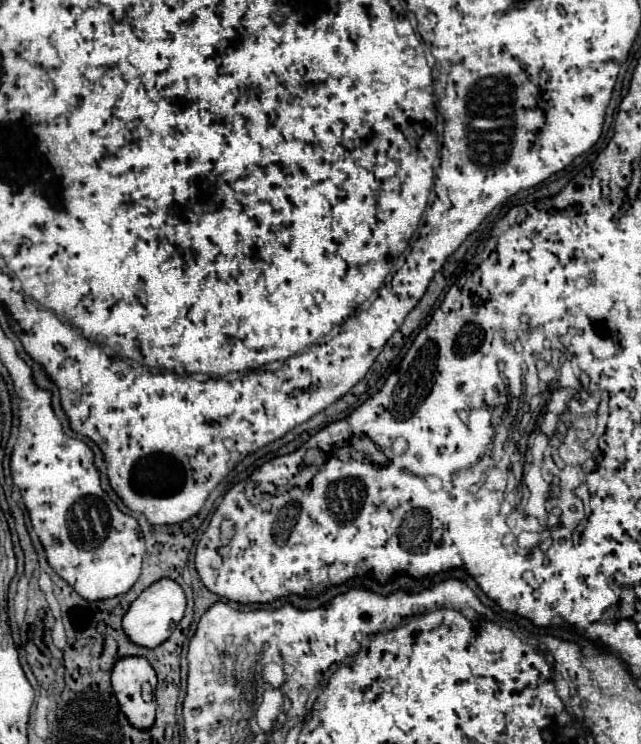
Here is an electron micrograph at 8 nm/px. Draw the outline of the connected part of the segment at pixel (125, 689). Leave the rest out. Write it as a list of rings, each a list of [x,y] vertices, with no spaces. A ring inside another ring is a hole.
[[[142,656],[120,658],[112,670],[112,688],[118,704],[132,726],[150,728],[154,724],[156,704],[146,704],[140,696],[144,682],[156,684],[156,672]]]

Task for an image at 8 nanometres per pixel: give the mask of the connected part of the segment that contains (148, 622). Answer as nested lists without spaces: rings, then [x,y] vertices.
[[[162,578],[154,584],[150,584],[128,608],[128,612],[124,614],[122,620],[122,628],[126,632],[126,636],[138,644],[138,646],[146,646],[146,648],[154,648],[162,642],[166,642],[166,638],[170,638],[170,634],[174,632],[174,628],[180,624],[182,616],[186,610],[186,594],[182,590],[182,586],[170,578]]]

